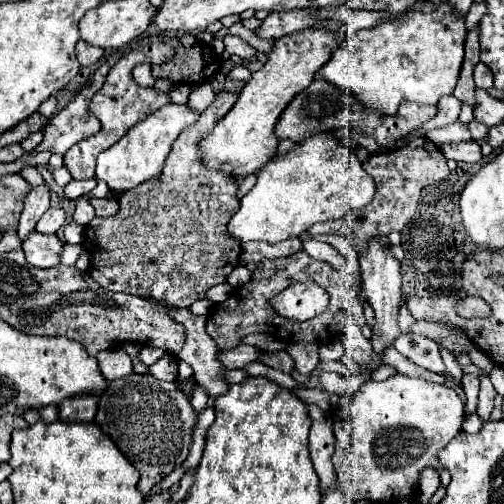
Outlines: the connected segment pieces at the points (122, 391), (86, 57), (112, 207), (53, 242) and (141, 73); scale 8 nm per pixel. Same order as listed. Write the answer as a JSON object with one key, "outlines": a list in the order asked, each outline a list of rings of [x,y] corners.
{"outlines":[[[[130,373],[108,383],[98,403],[96,423],[104,433],[110,435],[110,439],[114,439],[124,457],[140,471],[138,491],[146,495],[188,457],[192,429],[196,425],[196,411],[190,397],[180,389],[178,383],[160,381],[150,373]]],[[[82,39],[76,45],[76,57],[78,57],[80,65],[84,65],[84,67],[94,65],[96,61],[100,61],[102,55],[104,55],[104,51],[100,47],[94,47],[94,45],[90,45],[90,43],[82,41]]],[[[90,199],[92,207],[96,209],[96,215],[98,217],[110,217],[110,215],[116,215],[120,205],[116,199]]],[[[32,231],[24,241],[22,249],[26,253],[26,261],[34,267],[54,267],[60,263],[62,253],[62,241],[56,235],[44,235],[38,231]]],[[[142,63],[135,66],[132,70],[133,80],[142,87],[153,87],[155,79],[152,77],[151,66]]]]}

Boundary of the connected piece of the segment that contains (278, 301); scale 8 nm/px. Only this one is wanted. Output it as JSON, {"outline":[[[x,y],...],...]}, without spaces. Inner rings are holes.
{"outline":[[[294,283],[270,299],[272,309],[286,319],[308,321],[328,307],[328,293],[324,287],[308,283]]]}

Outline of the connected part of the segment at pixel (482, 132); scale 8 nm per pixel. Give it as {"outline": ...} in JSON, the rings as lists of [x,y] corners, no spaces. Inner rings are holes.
{"outline":[[[473,120],[468,124],[468,129],[472,135],[472,139],[475,141],[484,139],[489,132],[489,127],[487,125],[476,120]]]}

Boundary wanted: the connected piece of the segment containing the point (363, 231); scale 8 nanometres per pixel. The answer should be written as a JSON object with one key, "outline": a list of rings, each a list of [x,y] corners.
{"outline":[[[416,137],[406,147],[396,149],[396,151],[374,153],[362,165],[376,181],[376,195],[374,195],[372,203],[362,207],[362,209],[358,209],[358,211],[346,213],[338,221],[312,225],[308,229],[310,235],[316,235],[316,233],[344,233],[344,231],[352,229],[354,231],[354,247],[356,247],[358,253],[366,247],[366,241],[370,237],[382,235],[384,241],[388,243],[388,233],[390,231],[402,231],[410,223],[412,215],[416,213],[420,193],[428,185],[444,181],[448,177],[448,173],[450,173],[448,165],[446,165],[446,157],[442,155],[442,151],[432,141],[428,141],[424,137]]]}

